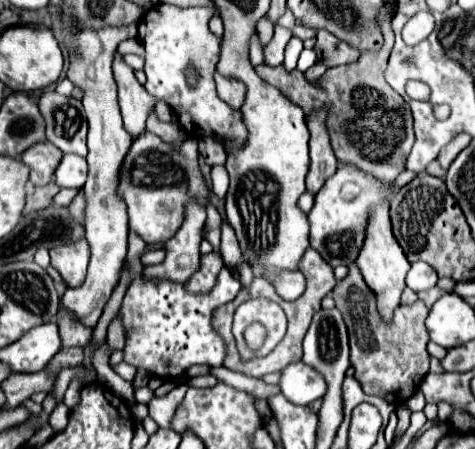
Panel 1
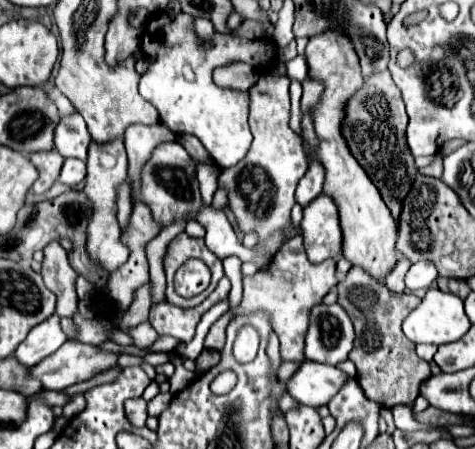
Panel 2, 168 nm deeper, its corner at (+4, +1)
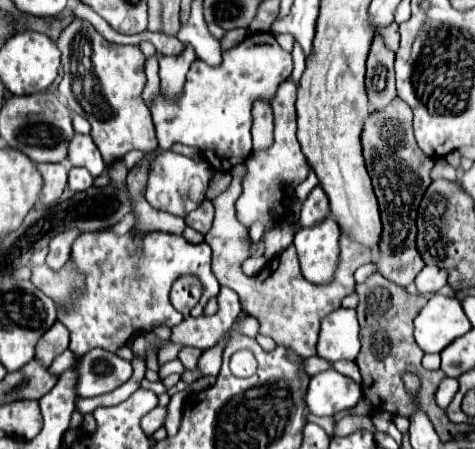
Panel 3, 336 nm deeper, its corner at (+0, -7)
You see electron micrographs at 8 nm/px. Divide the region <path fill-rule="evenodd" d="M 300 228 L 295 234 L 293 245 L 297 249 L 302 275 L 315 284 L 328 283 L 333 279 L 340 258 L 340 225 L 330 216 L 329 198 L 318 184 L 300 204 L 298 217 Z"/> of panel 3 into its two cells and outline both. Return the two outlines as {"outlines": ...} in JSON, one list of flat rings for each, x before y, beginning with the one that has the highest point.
{"outlines":[[[318,184,300,204,298,223,300,223,300,227,306,228,315,225,315,223,320,223,327,216,330,216,329,198]],[[332,216,309,227,300,227,293,245,297,249,302,275,315,284,333,279,340,258,340,225]]]}

